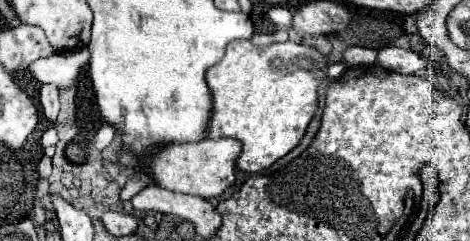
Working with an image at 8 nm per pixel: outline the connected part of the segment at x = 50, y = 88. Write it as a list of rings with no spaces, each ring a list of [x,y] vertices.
[[[44,84],[40,90],[40,104],[44,110],[44,116],[48,120],[56,120],[60,112],[60,98],[58,98],[58,88],[54,84]]]

